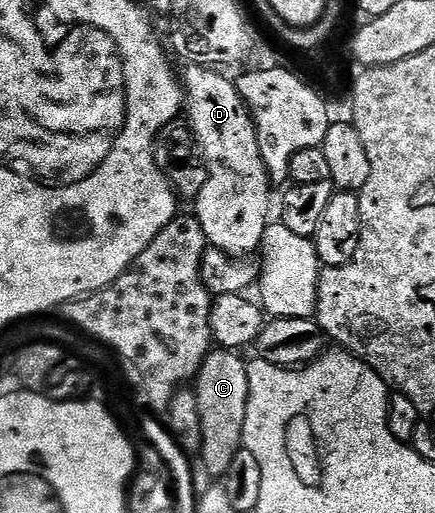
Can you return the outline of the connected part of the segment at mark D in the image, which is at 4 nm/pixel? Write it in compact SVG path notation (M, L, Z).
M190 65L185 69L187 71L181 72L180 75L180 82L184 88L184 115L190 118L188 126L194 132L194 141L198 144L198 149L202 152L202 161L206 165L206 180L198 198L193 200L193 214L200 221L206 234L207 244L211 248L235 257L253 256L261 248L262 238L272 219L270 216L272 180L260 157L260 147L250 111L246 108L246 102L240 97L237 86L231 80L229 83L218 72L221 70L211 69L206 65Z

